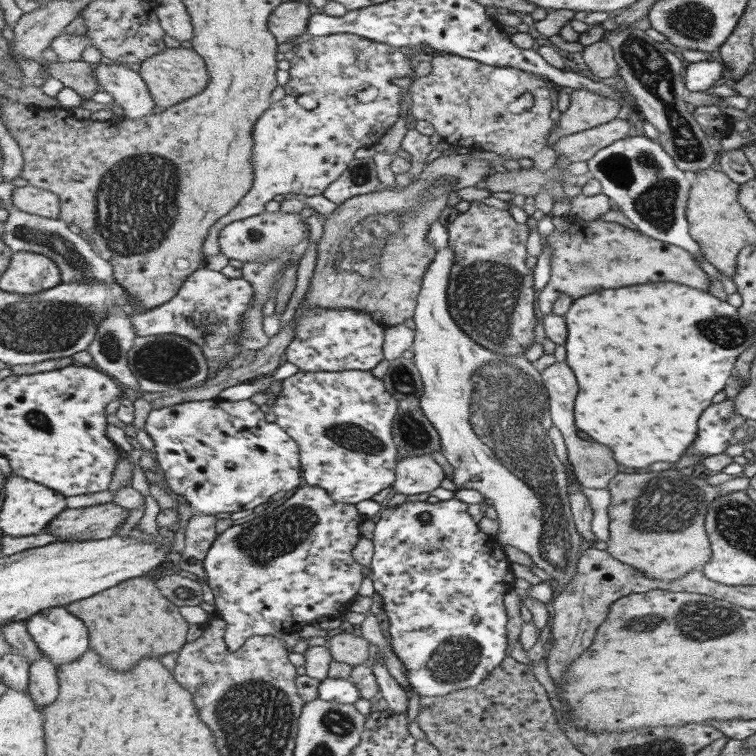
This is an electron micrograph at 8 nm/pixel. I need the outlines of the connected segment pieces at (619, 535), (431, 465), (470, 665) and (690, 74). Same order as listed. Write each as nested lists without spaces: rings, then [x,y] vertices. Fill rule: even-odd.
[[[674,468],[661,470],[661,472],[617,473],[608,486],[612,496],[611,504],[608,506],[611,519],[608,551],[617,560],[633,566],[647,578],[667,580],[667,582],[677,580],[685,576],[689,570],[700,569],[711,558],[710,544],[703,526],[709,504],[719,494],[744,491],[747,485],[748,478],[733,476],[717,486],[711,486],[703,475],[686,476]]]
[[[409,455],[398,461],[396,468],[396,482],[394,488],[397,493],[423,494],[433,492],[445,480],[446,472],[433,455]]]
[[[457,498],[438,501],[437,503],[429,503],[426,501],[405,501],[401,506],[395,508],[389,507],[382,510],[381,517],[375,524],[373,532],[373,542],[375,545],[375,556],[371,563],[374,590],[381,596],[383,604],[385,605],[385,613],[389,618],[389,628],[386,636],[389,639],[393,652],[396,657],[401,659],[406,665],[407,680],[411,688],[415,690],[419,697],[445,697],[453,691],[476,687],[482,684],[493,671],[500,667],[504,660],[509,656],[508,650],[510,648],[509,637],[509,615],[508,607],[505,604],[505,597],[515,587],[515,576],[511,572],[511,561],[505,554],[505,548],[499,544],[496,535],[487,534],[479,530],[479,524],[473,520],[473,516],[469,514],[469,504]],[[428,512],[430,518],[427,522],[421,521],[421,514]]]
[[[716,60],[685,63],[682,79],[688,92],[703,92],[711,88],[721,77],[723,64]]]

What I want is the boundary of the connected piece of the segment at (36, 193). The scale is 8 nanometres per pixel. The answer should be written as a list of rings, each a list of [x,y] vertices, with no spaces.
[[[34,185],[15,188],[12,200],[19,210],[29,214],[55,219],[59,219],[61,214],[61,198],[55,192],[37,188]]]

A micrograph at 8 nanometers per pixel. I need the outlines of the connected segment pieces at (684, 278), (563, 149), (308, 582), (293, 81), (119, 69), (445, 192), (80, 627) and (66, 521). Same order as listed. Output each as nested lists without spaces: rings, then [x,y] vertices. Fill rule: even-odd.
[[[563,216],[568,222],[570,234],[562,236],[561,232],[556,232],[547,240],[547,243],[553,245],[553,268],[551,268],[551,278],[544,288],[538,294],[539,308],[546,314],[551,315],[556,303],[561,296],[569,294],[576,300],[599,290],[607,288],[621,288],[621,286],[631,286],[631,284],[647,284],[647,282],[679,282],[689,288],[697,288],[703,292],[709,291],[709,280],[707,273],[703,272],[691,255],[682,248],[649,238],[640,234],[637,230],[629,230],[621,224],[603,222],[595,220],[592,222],[583,222],[573,216]]]
[[[620,115],[607,124],[561,138],[555,144],[555,150],[559,156],[567,156],[575,162],[589,161],[599,150],[630,136],[632,132],[632,123],[627,117]]]
[[[306,484],[268,514],[258,514],[234,523],[219,534],[204,566],[219,616],[228,624],[225,636],[228,650],[240,650],[255,636],[277,636],[299,626],[313,624],[323,616],[343,614],[359,595],[365,578],[363,565],[353,556],[353,550],[362,538],[359,524],[363,524],[364,519],[354,504],[336,501],[325,488]]]
[[[350,33],[333,34],[331,36],[313,36],[311,40],[295,44],[291,61],[289,81],[285,84],[285,97],[273,102],[271,108],[253,128],[255,139],[254,166],[256,179],[248,196],[241,200],[228,215],[210,230],[209,237],[203,242],[201,251],[207,256],[221,253],[219,244],[220,233],[237,220],[245,220],[257,216],[266,210],[267,204],[275,200],[276,195],[294,194],[297,197],[323,195],[328,187],[336,183],[352,164],[355,152],[359,148],[377,144],[387,134],[387,131],[401,119],[401,109],[405,96],[401,94],[401,86],[396,83],[399,78],[412,76],[409,58],[397,47],[380,43],[363,36]],[[308,94],[317,100],[314,109],[307,110],[299,104],[299,96]]]
[[[101,61],[95,69],[96,78],[100,82],[101,90],[107,91],[115,97],[115,101],[125,110],[125,116],[129,119],[143,118],[155,110],[155,99],[141,76],[140,71],[131,70],[128,65],[117,62]]]
[[[455,155],[437,158],[425,166],[423,172],[406,188],[394,186],[380,189],[361,198],[354,197],[341,204],[327,218],[324,234],[317,242],[316,265],[306,293],[306,306],[317,309],[351,309],[367,312],[373,320],[384,328],[397,326],[414,318],[418,308],[420,293],[429,265],[435,259],[437,249],[429,243],[428,237],[433,224],[438,222],[441,212],[449,207],[449,195],[467,187],[475,187],[483,179],[490,177],[495,162],[479,160],[473,156]]]
[[[65,605],[45,609],[28,618],[25,623],[42,654],[49,656],[58,667],[78,660],[90,649],[92,640],[90,640],[87,624],[81,620],[81,617],[71,614]]]
[[[115,501],[78,509],[68,507],[45,531],[59,535],[59,541],[106,539],[116,534],[131,512]]]

